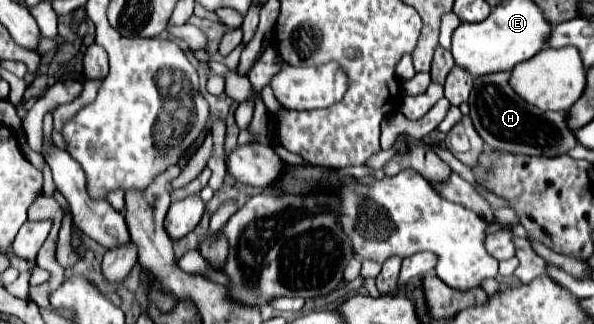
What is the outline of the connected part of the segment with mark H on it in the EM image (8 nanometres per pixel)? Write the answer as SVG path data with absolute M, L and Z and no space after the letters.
M509 71L477 77L473 81L473 95L469 95L469 107L477 133L495 149L531 157L555 157L577 145L575 131L567 123L567 111L539 111L525 103L525 99L509 87Z

